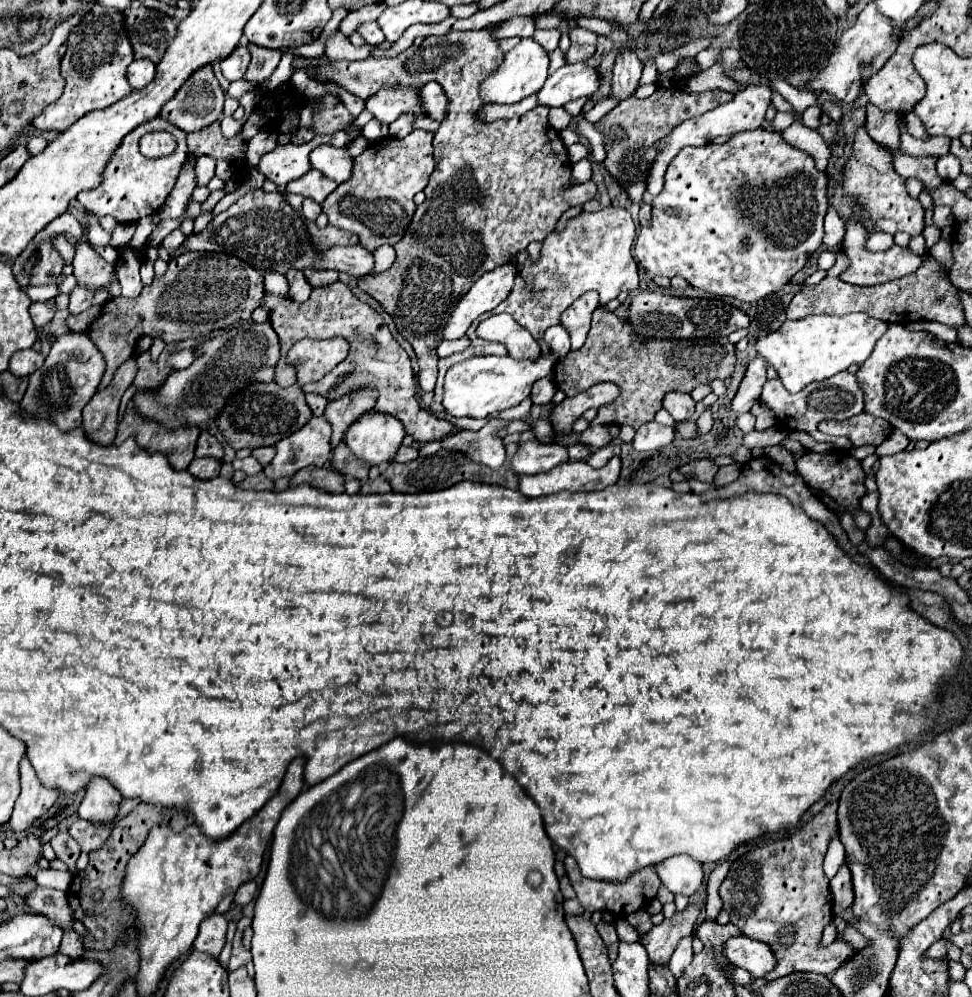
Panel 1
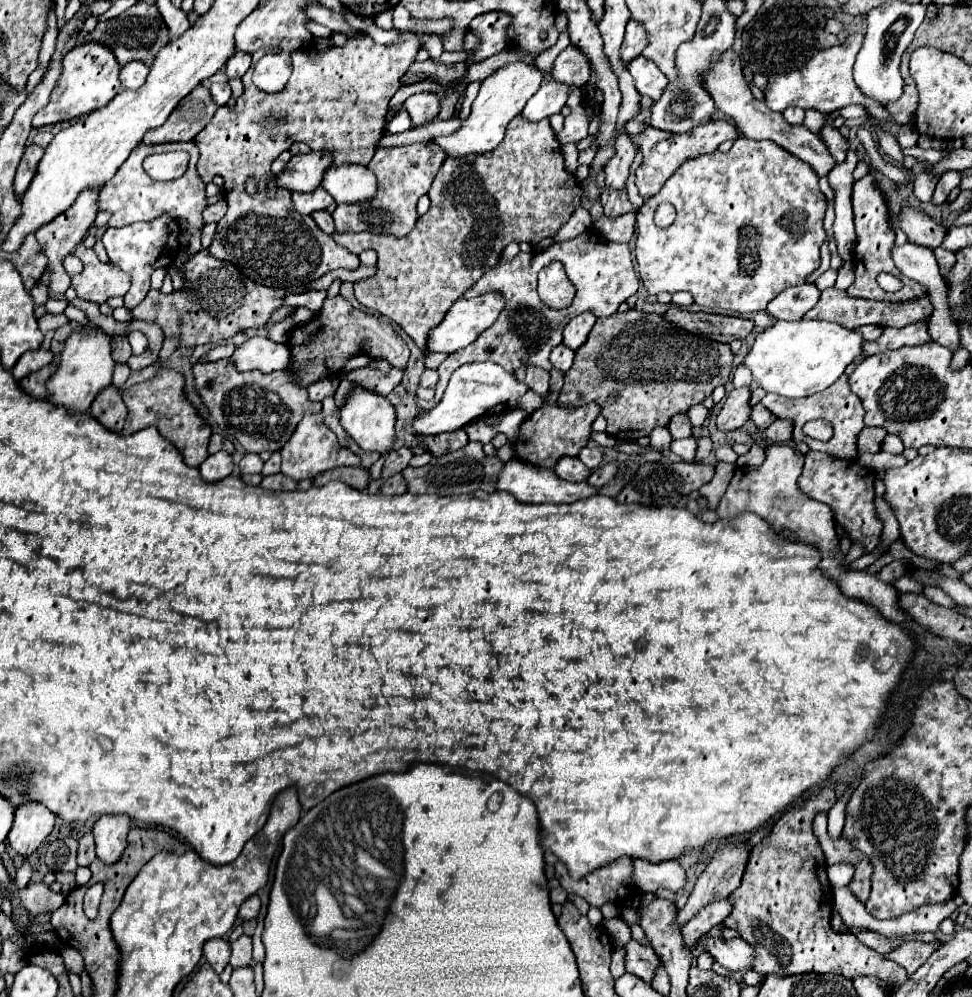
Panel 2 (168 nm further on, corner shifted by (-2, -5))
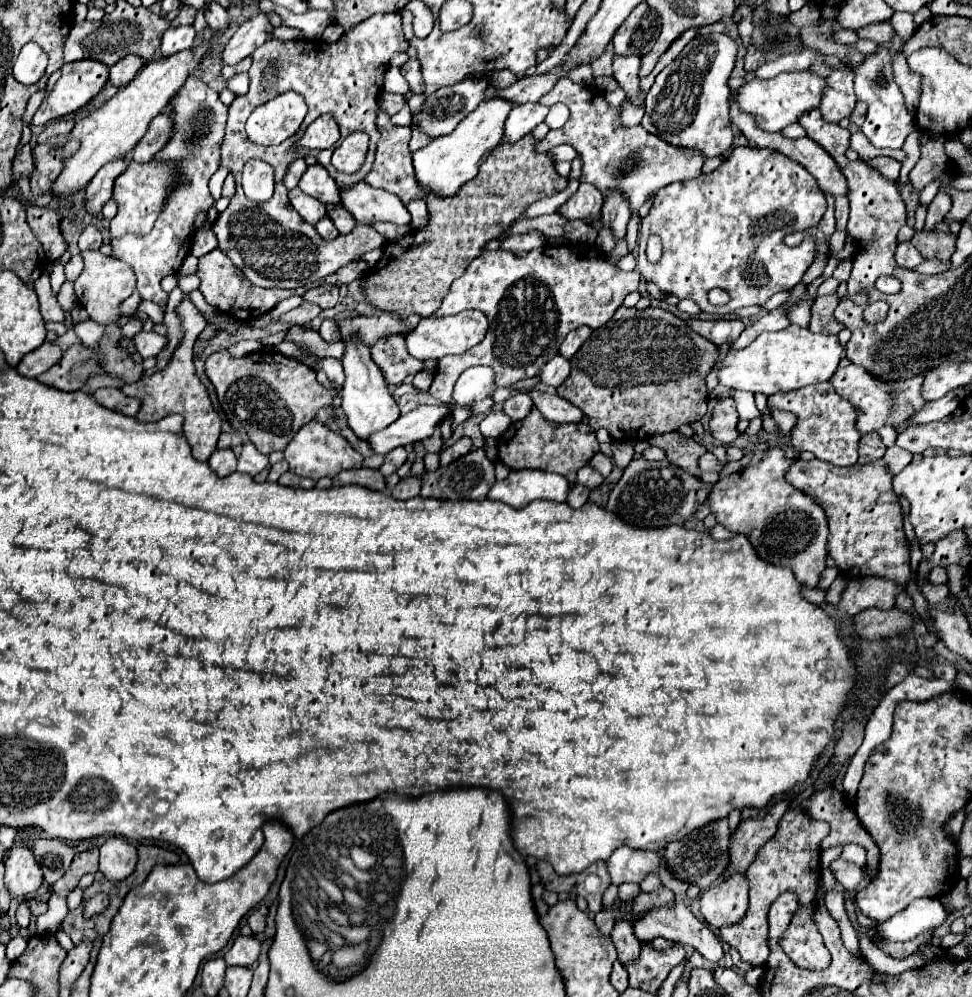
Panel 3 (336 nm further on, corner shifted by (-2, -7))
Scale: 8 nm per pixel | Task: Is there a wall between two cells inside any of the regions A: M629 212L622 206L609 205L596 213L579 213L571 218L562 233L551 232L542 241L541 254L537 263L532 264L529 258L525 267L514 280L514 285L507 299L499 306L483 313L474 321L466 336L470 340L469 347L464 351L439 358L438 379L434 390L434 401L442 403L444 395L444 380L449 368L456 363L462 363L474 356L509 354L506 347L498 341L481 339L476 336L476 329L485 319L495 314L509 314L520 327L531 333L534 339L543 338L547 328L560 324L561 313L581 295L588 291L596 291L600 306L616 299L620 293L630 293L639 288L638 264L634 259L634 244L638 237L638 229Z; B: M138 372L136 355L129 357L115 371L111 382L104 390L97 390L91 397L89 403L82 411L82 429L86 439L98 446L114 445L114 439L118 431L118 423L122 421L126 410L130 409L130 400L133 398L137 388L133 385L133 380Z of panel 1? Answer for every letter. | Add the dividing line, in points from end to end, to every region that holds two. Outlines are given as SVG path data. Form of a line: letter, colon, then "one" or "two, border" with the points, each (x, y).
A: one
B: two, border (132, 384), (120, 397), (116, 414), (118, 422)

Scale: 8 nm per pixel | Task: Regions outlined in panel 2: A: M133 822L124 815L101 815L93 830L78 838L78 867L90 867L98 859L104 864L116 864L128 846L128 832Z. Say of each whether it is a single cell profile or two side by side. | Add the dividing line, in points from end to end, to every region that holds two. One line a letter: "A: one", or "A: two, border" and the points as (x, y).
A: two, border (92, 831), (95, 845), (96, 858)

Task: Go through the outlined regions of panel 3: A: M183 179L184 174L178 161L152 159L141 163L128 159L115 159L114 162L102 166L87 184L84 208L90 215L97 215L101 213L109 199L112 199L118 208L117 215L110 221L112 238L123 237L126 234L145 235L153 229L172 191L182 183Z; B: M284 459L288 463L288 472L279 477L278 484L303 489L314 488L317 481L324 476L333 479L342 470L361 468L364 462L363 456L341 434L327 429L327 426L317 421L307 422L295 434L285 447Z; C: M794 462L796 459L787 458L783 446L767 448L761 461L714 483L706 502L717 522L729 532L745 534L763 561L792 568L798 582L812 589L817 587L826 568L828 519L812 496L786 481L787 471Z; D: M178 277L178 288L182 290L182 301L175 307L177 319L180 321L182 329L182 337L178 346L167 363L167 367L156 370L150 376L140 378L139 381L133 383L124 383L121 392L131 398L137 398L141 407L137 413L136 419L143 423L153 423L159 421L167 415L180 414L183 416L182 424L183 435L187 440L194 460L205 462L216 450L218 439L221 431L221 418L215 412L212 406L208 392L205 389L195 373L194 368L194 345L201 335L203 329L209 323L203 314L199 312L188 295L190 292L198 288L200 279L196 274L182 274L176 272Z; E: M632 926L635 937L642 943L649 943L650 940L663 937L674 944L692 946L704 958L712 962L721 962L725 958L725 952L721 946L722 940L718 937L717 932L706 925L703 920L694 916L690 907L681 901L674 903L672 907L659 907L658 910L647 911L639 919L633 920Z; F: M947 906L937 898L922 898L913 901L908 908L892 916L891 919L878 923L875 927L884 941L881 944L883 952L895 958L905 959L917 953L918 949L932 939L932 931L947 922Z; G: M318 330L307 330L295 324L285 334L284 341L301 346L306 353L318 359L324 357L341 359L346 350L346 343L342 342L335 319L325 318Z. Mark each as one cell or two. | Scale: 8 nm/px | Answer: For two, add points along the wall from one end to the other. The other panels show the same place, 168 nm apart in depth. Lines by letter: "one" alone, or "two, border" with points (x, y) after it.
A: two, border (130, 160), (126, 168), (113, 181), (112, 198)
B: two, border (288, 472), (291, 471), (297, 475), (308, 477), (316, 482)
C: one
D: one
E: one
F: two, border (931, 931), (927, 930), (908, 941), (884, 940)
G: two, border (319, 331), (318, 333), (326, 341), (341, 340)

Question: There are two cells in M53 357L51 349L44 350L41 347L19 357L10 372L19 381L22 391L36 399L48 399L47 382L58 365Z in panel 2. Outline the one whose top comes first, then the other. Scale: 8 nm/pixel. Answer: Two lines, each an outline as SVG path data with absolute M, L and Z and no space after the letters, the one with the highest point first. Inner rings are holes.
M39 348L38 350L31 350L19 357L15 366L10 369L17 381L31 375L33 372L38 372L43 366L53 361L53 352Z
M52 361L47 366L40 368L38 372L33 372L31 375L22 378L19 381L22 391L36 399L48 399L47 382L51 375L56 372L57 365L58 363Z

